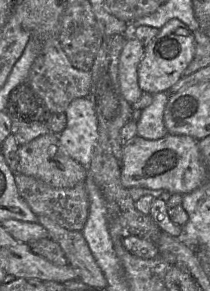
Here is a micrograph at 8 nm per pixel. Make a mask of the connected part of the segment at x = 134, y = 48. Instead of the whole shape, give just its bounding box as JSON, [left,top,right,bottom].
[118,33,144,104]

